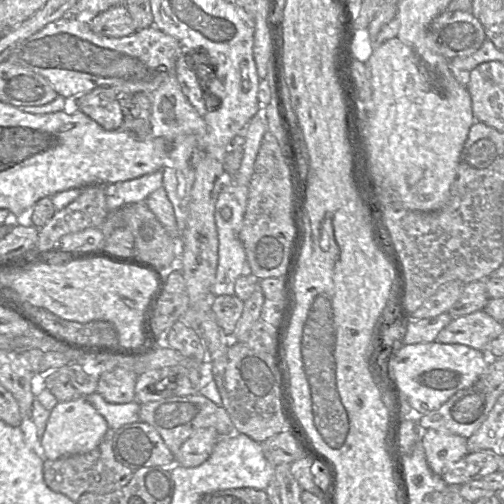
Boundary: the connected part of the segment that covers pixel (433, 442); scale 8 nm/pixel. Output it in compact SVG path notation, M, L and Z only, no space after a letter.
M435 429L423 430L421 443L429 467L440 476L446 466L459 461L468 453L467 438Z

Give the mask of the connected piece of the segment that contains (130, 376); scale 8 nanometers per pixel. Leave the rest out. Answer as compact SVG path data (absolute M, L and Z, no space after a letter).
M116 367L103 372L98 378L97 393L112 404L135 401L135 384L138 375L125 368Z

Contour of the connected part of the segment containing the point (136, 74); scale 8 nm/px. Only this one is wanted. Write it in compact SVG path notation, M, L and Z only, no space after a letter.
M62 17L20 42L6 60L44 77L59 96L74 99L96 88L113 86L130 94L151 94L170 76L175 75L175 65L181 54L179 40L155 26L138 30L129 36L111 38L94 33L84 18Z

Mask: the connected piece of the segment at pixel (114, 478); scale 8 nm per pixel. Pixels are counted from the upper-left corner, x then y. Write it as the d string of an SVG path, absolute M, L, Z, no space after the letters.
M108 429L101 442L93 450L55 460L44 460L43 477L46 485L54 492L61 493L75 503L85 493L108 494L127 485L133 471L118 462L113 453L115 430Z

